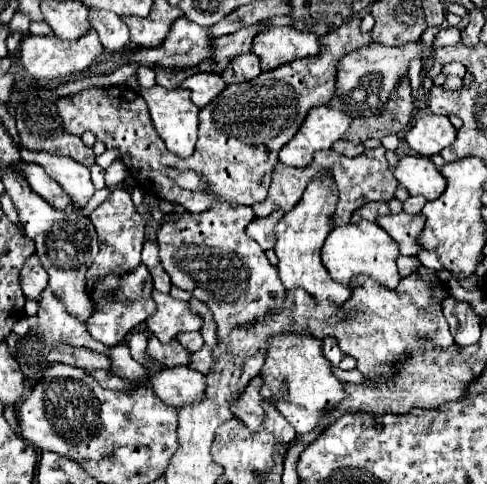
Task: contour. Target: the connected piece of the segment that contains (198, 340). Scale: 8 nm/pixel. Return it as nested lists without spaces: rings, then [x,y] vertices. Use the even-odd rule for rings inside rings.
[[[199,331],[182,333],[180,336],[178,334],[176,338],[180,341],[181,345],[190,353],[200,350],[204,344],[204,340]]]

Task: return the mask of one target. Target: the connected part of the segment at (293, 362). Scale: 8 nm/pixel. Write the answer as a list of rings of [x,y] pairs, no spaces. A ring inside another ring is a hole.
[[[279,334],[269,340],[269,352],[261,368],[263,388],[261,394],[265,400],[273,402],[287,422],[297,430],[299,436],[309,434],[317,428],[319,420],[345,400],[343,382],[333,374],[331,364],[325,360],[321,350],[321,340],[309,334]],[[287,384],[287,392],[281,392],[281,386]]]

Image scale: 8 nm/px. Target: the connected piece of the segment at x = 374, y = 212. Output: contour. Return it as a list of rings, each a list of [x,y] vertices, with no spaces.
[[[369,202],[365,206],[361,206],[359,210],[353,212],[353,218],[351,222],[361,222],[361,220],[369,220],[369,222],[375,222],[375,218],[383,216],[383,214],[389,214],[389,206],[387,202]]]

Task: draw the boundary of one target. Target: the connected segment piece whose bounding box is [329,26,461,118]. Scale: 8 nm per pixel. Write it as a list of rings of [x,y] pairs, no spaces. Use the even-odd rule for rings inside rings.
[[[447,26],[439,30],[439,34],[433,38],[431,44],[425,44],[423,40],[401,46],[401,48],[389,48],[389,46],[375,44],[375,46],[365,46],[365,48],[359,48],[343,56],[337,64],[337,98],[329,102],[329,108],[337,108],[349,114],[351,118],[357,118],[357,116],[367,118],[367,116],[377,114],[385,106],[385,100],[393,96],[397,84],[405,80],[411,60],[425,58],[429,52],[443,48],[443,46],[455,46],[459,40],[461,40],[461,30]]]

